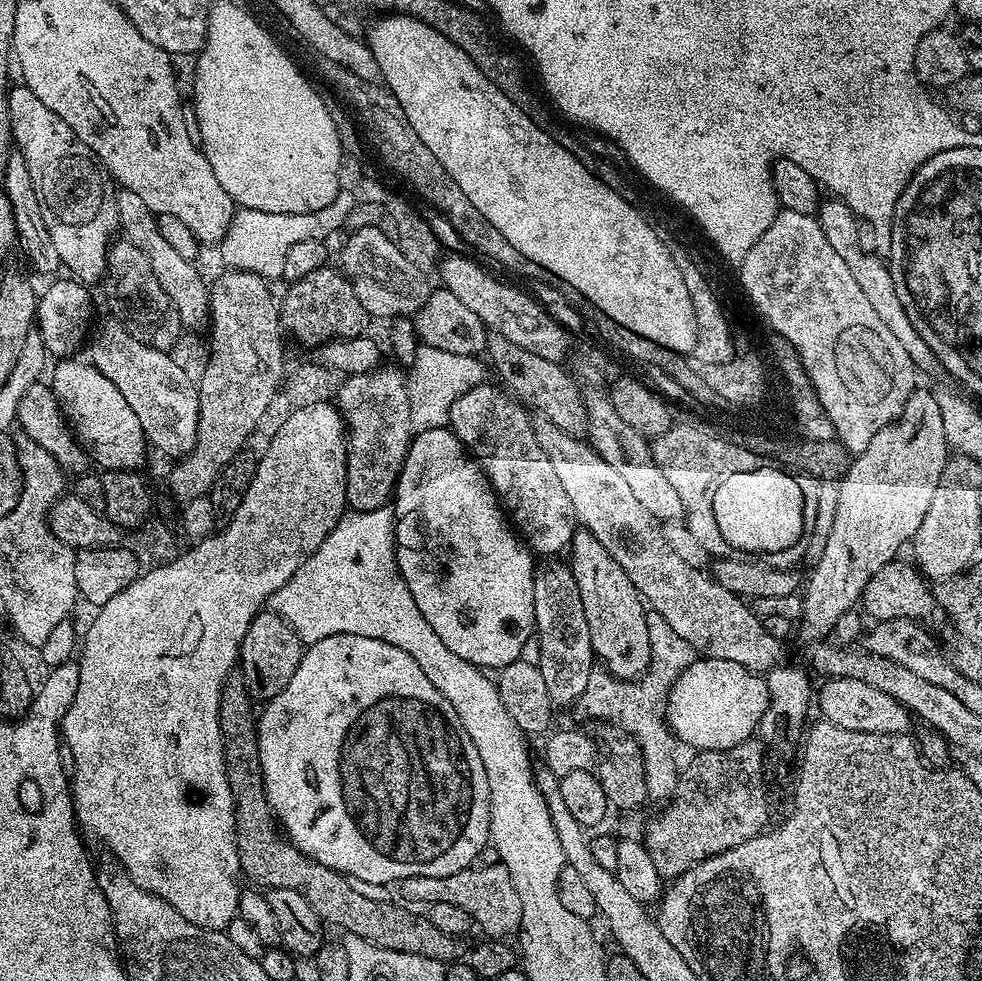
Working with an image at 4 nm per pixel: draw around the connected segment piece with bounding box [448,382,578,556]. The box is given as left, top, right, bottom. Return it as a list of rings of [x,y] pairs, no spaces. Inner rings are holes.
[[[485,382],[466,390],[450,406],[448,424],[488,475],[505,513],[529,549],[544,556],[552,556],[563,548],[565,551],[578,531],[576,512],[550,458],[538,446],[525,405],[513,399],[503,387],[495,388],[491,382]]]

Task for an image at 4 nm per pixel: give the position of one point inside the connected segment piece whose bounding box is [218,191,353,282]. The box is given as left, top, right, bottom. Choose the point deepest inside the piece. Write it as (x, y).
(256, 241)

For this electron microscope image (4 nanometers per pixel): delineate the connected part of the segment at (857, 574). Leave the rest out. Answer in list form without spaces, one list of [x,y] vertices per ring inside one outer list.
[[[917,390],[910,394],[910,398],[906,398],[906,406],[902,406],[899,418],[878,430],[878,434],[870,438],[870,446],[859,452],[849,463],[847,472],[839,481],[837,514],[834,515],[834,526],[831,527],[826,550],[818,563],[811,565],[812,577],[809,580],[807,577],[802,592],[802,625],[804,624],[804,632],[812,642],[827,637],[838,618],[861,603],[866,582],[870,582],[870,578],[874,578],[882,566],[897,559],[903,553],[900,551],[903,548],[905,551],[906,545],[916,539],[918,526],[922,526],[922,518],[926,518],[926,509],[934,499],[934,490],[938,490],[938,482],[949,459],[950,445],[946,430],[942,427],[942,412],[936,397],[931,391]]]

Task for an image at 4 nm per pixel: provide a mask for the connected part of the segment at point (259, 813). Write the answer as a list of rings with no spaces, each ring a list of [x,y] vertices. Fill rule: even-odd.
[[[233,674],[226,678],[222,686],[220,695],[219,720],[220,729],[224,732],[225,739],[225,764],[227,766],[227,784],[230,786],[232,803],[236,806],[236,849],[240,859],[240,871],[245,877],[253,880],[253,885],[261,889],[281,888],[282,890],[295,890],[297,894],[302,894],[325,925],[341,928],[341,933],[351,934],[370,941],[378,948],[394,950],[402,954],[414,954],[422,958],[430,958],[441,962],[456,962],[465,955],[465,941],[458,936],[442,934],[442,930],[437,930],[434,922],[428,920],[427,915],[415,916],[411,907],[403,903],[383,904],[380,900],[375,900],[372,896],[367,896],[349,877],[343,876],[340,872],[330,870],[321,864],[315,864],[313,860],[303,856],[292,844],[291,840],[284,835],[278,827],[277,821],[272,814],[272,807],[268,804],[266,790],[264,789],[264,779],[262,778],[261,760],[258,758],[258,746],[256,738],[256,712],[254,701],[248,694],[248,688],[244,684],[243,675]]]

